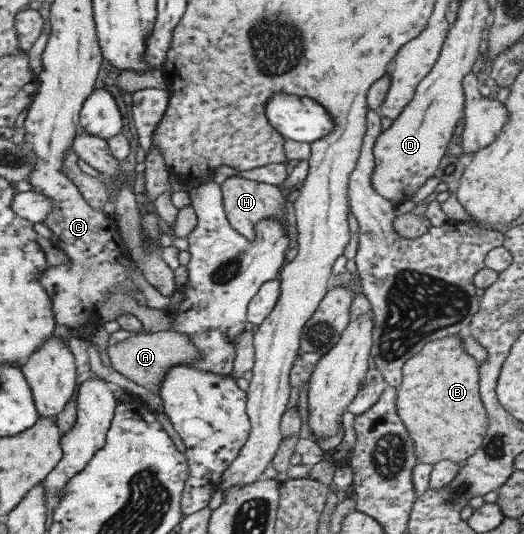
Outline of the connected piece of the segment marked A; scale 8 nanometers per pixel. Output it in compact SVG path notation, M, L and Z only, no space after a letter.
M160 331L141 335L132 335L107 348L112 369L134 381L146 390L159 395L162 375L174 365L196 361L201 356L199 348L187 334L176 331Z

